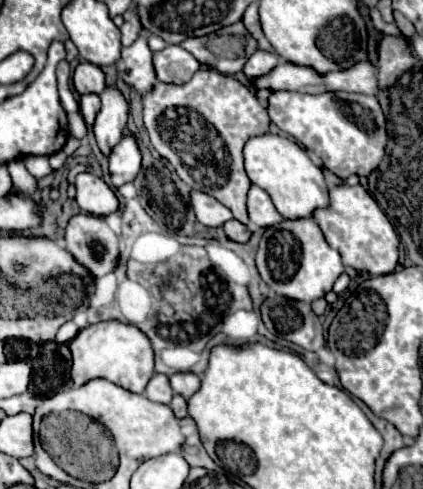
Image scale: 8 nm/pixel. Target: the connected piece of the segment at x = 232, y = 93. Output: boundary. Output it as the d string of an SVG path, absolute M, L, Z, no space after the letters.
M198 69L188 83L170 85L154 83L152 91L142 97L144 125L152 147L168 159L178 177L196 191L216 197L226 205L234 219L248 225L246 193L250 179L244 171L244 143L268 131L268 111L256 95L238 79L212 69Z

